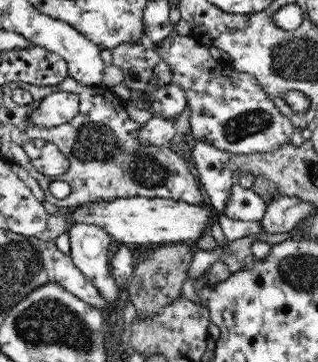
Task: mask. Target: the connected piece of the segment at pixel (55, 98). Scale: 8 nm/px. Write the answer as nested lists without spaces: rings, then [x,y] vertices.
[[[55,92],[50,98],[43,99],[39,106],[28,116],[28,125],[51,128],[68,123],[79,112],[79,99],[75,94],[62,95]]]

